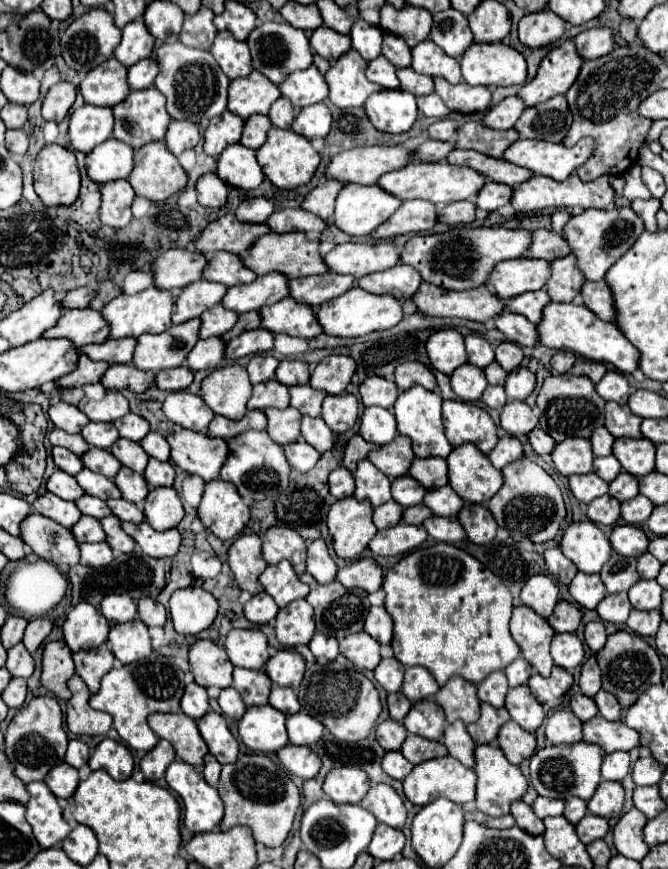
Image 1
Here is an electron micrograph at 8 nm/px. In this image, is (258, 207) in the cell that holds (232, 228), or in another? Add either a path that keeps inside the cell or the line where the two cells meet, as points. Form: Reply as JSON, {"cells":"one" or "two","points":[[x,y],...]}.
{"cells":"two","points":[[233,211],[235,216],[238,218],[238,221],[241,221],[242,223],[266,223]]}

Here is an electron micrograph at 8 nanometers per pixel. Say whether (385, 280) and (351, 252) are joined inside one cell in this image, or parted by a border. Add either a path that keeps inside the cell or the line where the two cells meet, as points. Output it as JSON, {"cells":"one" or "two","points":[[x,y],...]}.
{"cells":"two","points":[[356,283],[366,275],[386,271],[386,269],[390,269],[390,267],[394,267],[394,265],[399,263]]}

